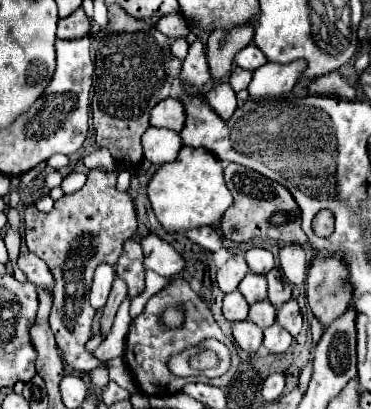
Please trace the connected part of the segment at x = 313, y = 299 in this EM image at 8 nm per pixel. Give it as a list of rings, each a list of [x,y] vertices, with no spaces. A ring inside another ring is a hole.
[[[317,257],[309,269],[307,303],[311,313],[323,325],[323,331],[335,317],[343,315],[351,303],[351,285],[347,281],[345,265],[335,257]]]

